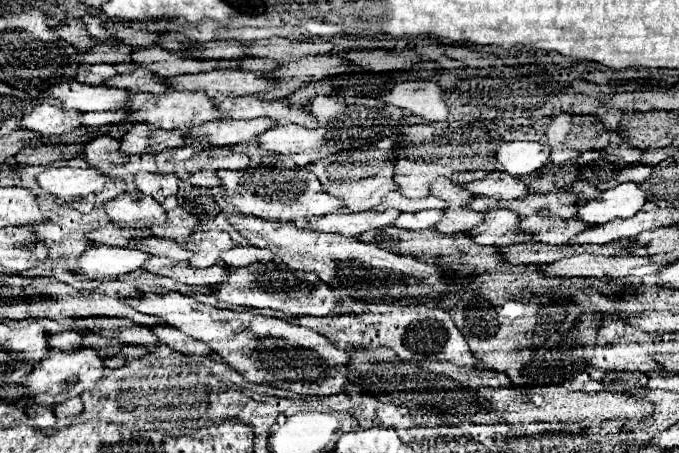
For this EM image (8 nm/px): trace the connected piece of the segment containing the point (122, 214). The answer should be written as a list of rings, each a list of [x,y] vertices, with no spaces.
[[[123,194],[119,198],[109,200],[105,204],[105,212],[113,220],[113,224],[121,228],[157,226],[167,220],[167,212],[151,196],[135,198],[133,194]]]

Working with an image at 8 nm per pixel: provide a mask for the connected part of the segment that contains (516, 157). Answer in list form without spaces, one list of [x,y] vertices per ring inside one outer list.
[[[505,142],[497,150],[495,170],[521,176],[543,168],[549,162],[551,150],[543,142]]]

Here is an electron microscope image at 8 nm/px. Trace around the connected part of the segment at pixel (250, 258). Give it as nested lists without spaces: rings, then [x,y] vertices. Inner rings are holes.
[[[237,246],[225,252],[217,264],[233,266],[233,268],[243,268],[251,262],[269,262],[273,260],[273,254],[267,248],[257,248],[257,246]]]

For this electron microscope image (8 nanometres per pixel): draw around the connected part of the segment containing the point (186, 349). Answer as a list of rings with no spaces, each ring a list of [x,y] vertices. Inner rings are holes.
[[[157,324],[157,326],[151,326],[151,332],[155,332],[155,336],[159,336],[159,340],[163,340],[167,346],[171,346],[177,352],[183,352],[183,354],[199,354],[199,356],[211,354],[211,350],[203,342],[199,342],[199,340],[183,334],[181,330],[177,330],[173,326]]]

